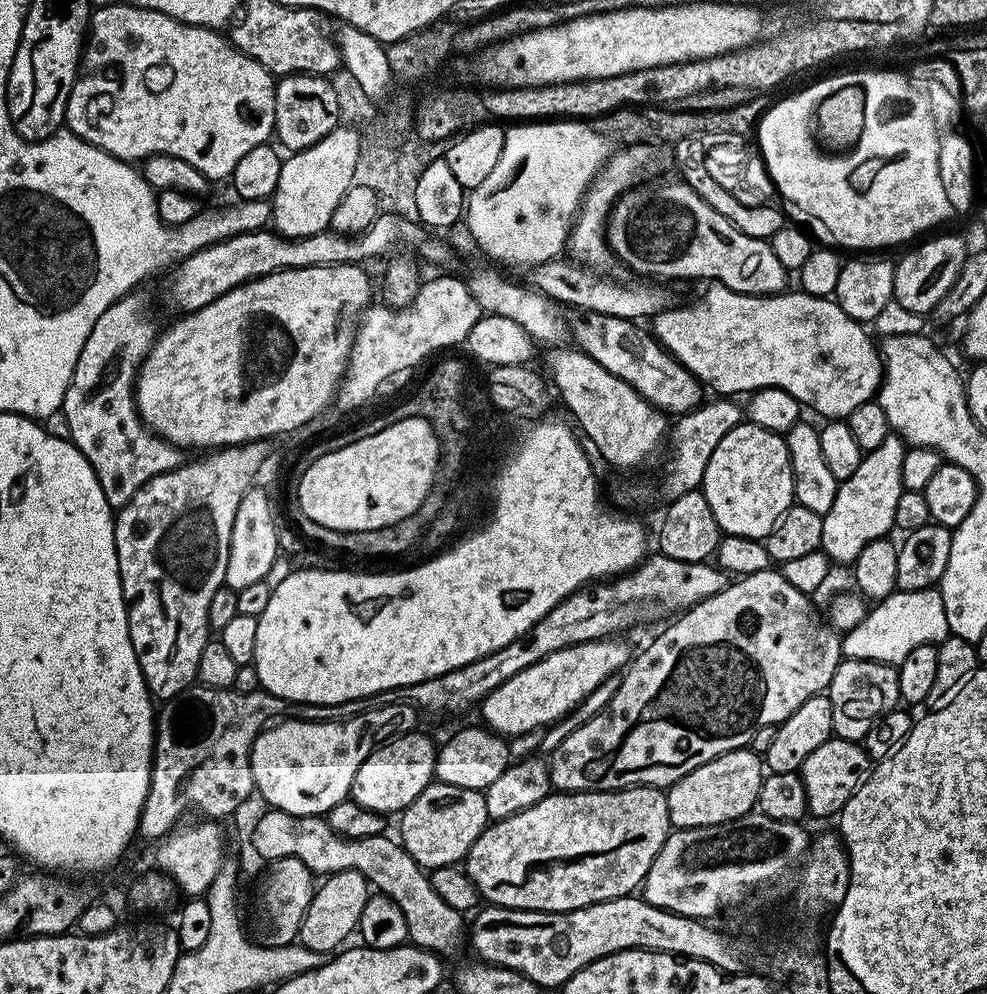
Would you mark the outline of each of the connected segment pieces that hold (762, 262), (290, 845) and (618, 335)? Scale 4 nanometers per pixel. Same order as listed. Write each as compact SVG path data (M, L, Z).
M683 179L664 180L661 184L637 183L621 194L608 215L606 235L613 257L633 268L640 278L665 276L668 280L704 280L725 284L738 292L751 292L758 296L775 296L787 289L789 269L778 262L771 243L759 240L738 230L714 206L707 204Z
M264 810L256 820L252 828L252 848L264 859L264 862L276 861L284 858L296 858L304 863L313 874L331 874L334 872L357 872L368 879L369 885L379 895L390 898L402 910L408 927L408 940L418 948L426 948L430 952L445 954L451 948L460 944L460 939L466 936L466 920L454 906L446 906L442 898L438 898L438 890L434 890L429 873L421 868L420 863L404 849L404 845L390 838L391 835L375 836L374 838L354 838L347 840L333 830L327 819L319 816L295 816L289 812L277 812L275 810Z
M597 312L576 316L570 324L575 345L615 377L626 381L644 400L672 416L684 415L703 403L704 390L698 379L678 364L655 337L643 331L639 323Z

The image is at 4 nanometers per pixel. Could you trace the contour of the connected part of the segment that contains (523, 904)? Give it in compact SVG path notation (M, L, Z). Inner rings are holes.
M651 786L638 788L619 788L617 792L557 792L553 791L542 802L522 810L505 820L497 820L489 823L484 833L470 846L468 855L463 861L462 867L474 882L481 897L489 905L498 908L520 908L524 912L569 912L585 908L591 904L597 904L603 900L613 900L619 896L635 893L643 885L644 875L650 870L658 850L670 835L668 823L668 798L661 789Z

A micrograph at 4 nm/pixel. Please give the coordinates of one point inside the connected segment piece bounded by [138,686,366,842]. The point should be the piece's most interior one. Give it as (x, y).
(199, 734)

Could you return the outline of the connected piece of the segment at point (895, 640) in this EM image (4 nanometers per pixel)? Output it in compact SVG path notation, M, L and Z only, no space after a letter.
M937 587L923 588L922 591L897 590L873 605L858 626L843 633L842 652L849 660L882 661L898 666L914 646L939 645L949 634L946 610Z

